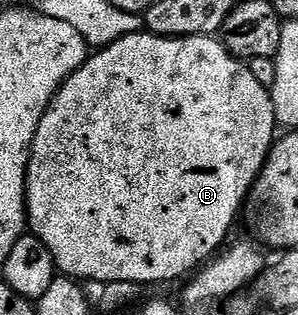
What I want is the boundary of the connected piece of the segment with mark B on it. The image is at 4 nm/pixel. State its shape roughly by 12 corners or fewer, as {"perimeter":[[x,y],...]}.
{"perimeter":[[209,37],[58,88],[28,229],[79,282],[185,278],[276,140]]}

